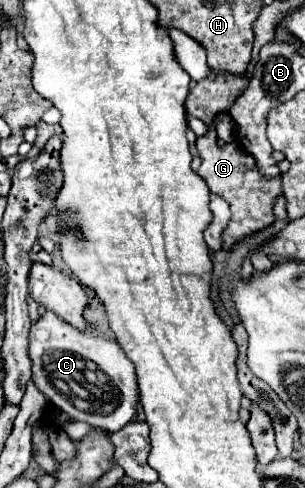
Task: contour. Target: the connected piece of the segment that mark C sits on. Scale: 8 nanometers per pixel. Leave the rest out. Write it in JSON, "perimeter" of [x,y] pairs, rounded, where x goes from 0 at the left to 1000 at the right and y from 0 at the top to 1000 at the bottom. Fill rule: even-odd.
{"perimeter":[[[151,635],[98,672],[105,779],[157,828],[216,844],[236,861],[289,865],[348,885],[407,877],[446,848],[452,787],[439,746],[374,697],[262,680]],[[328,754],[328,758],[321,758]]]}

